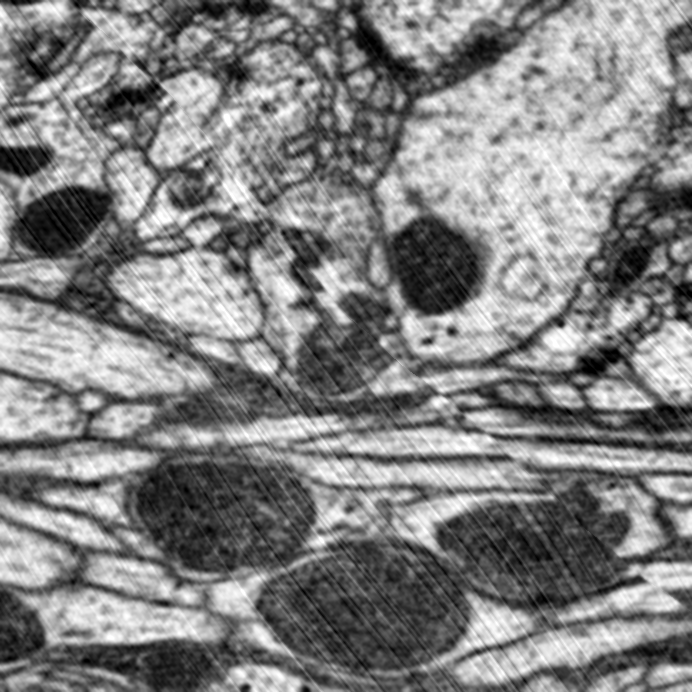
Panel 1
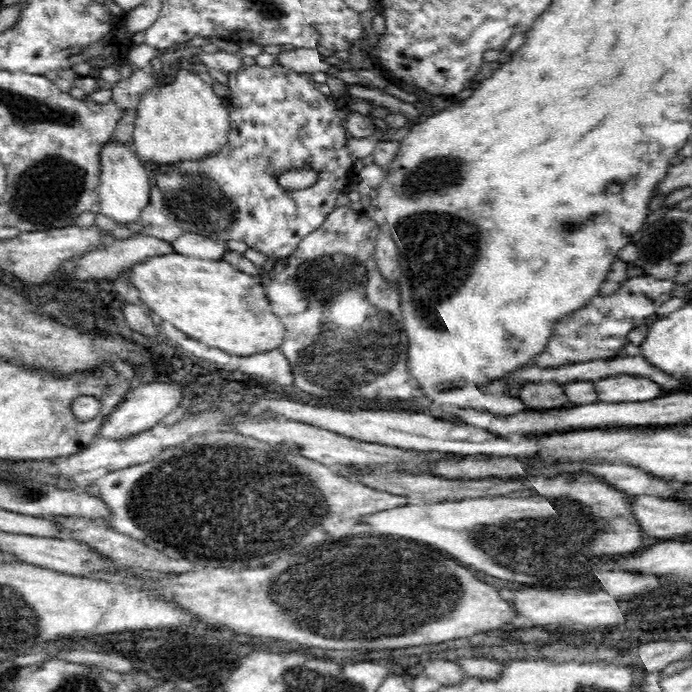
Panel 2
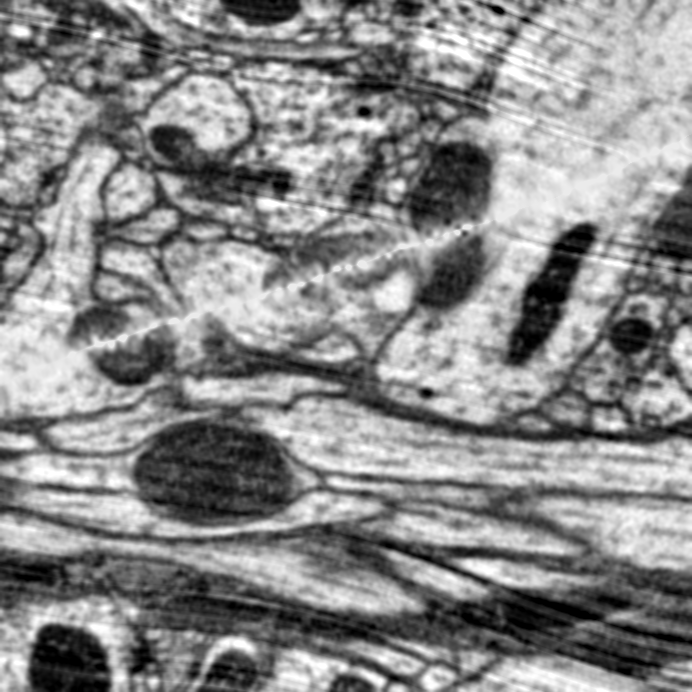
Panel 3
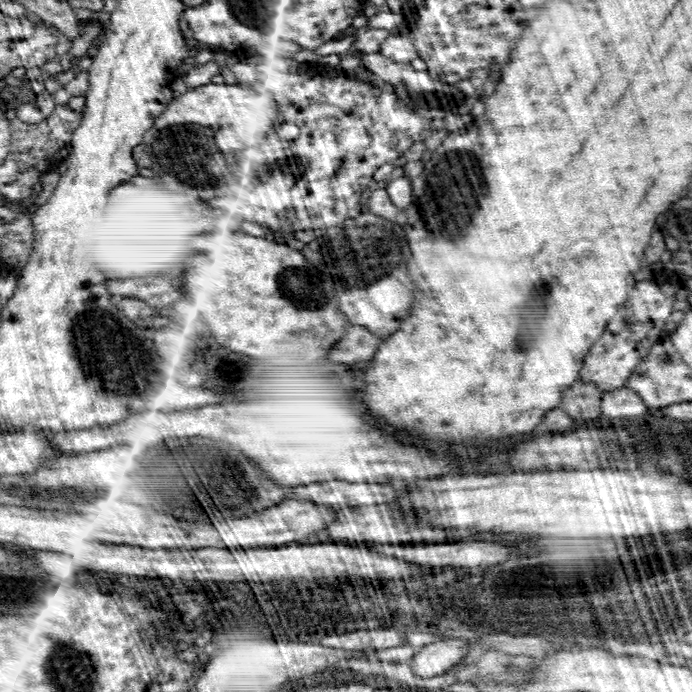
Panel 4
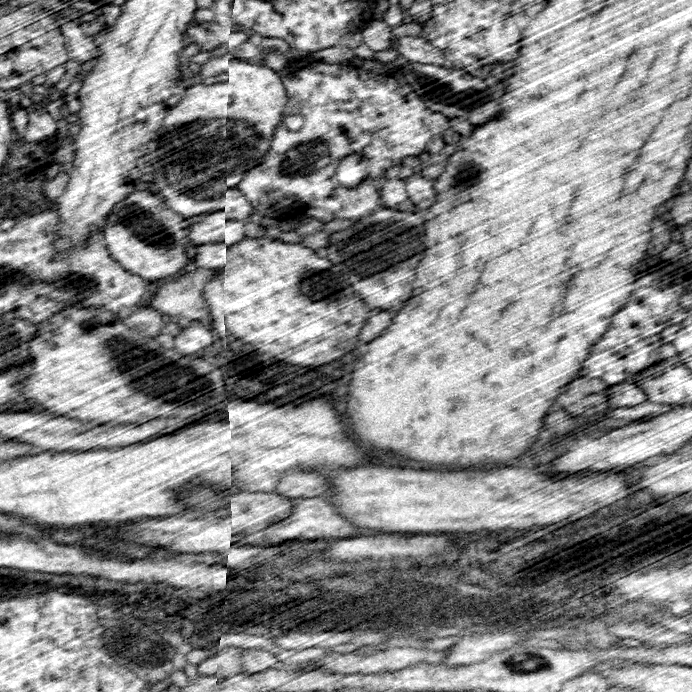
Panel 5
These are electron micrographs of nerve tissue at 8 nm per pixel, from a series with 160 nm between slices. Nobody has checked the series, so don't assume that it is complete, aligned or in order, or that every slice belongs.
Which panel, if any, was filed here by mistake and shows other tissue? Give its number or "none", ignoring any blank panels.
none

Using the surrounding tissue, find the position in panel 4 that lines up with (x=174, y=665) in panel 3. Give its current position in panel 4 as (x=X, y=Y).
(x=179, y=683)

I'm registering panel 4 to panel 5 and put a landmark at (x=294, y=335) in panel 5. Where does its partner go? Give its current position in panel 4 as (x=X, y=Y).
(x=287, y=340)

